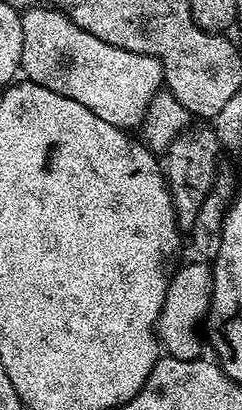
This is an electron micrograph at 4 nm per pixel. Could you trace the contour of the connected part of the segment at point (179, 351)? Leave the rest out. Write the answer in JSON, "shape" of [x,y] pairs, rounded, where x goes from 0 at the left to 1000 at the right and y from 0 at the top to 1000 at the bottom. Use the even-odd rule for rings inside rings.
{"shape":[[[802,637],[764,649],[744,646],[698,680],[678,751],[640,798],[669,851],[702,871],[740,878],[818,873],[847,851],[843,810],[880,710],[880,656],[851,637]]]}

